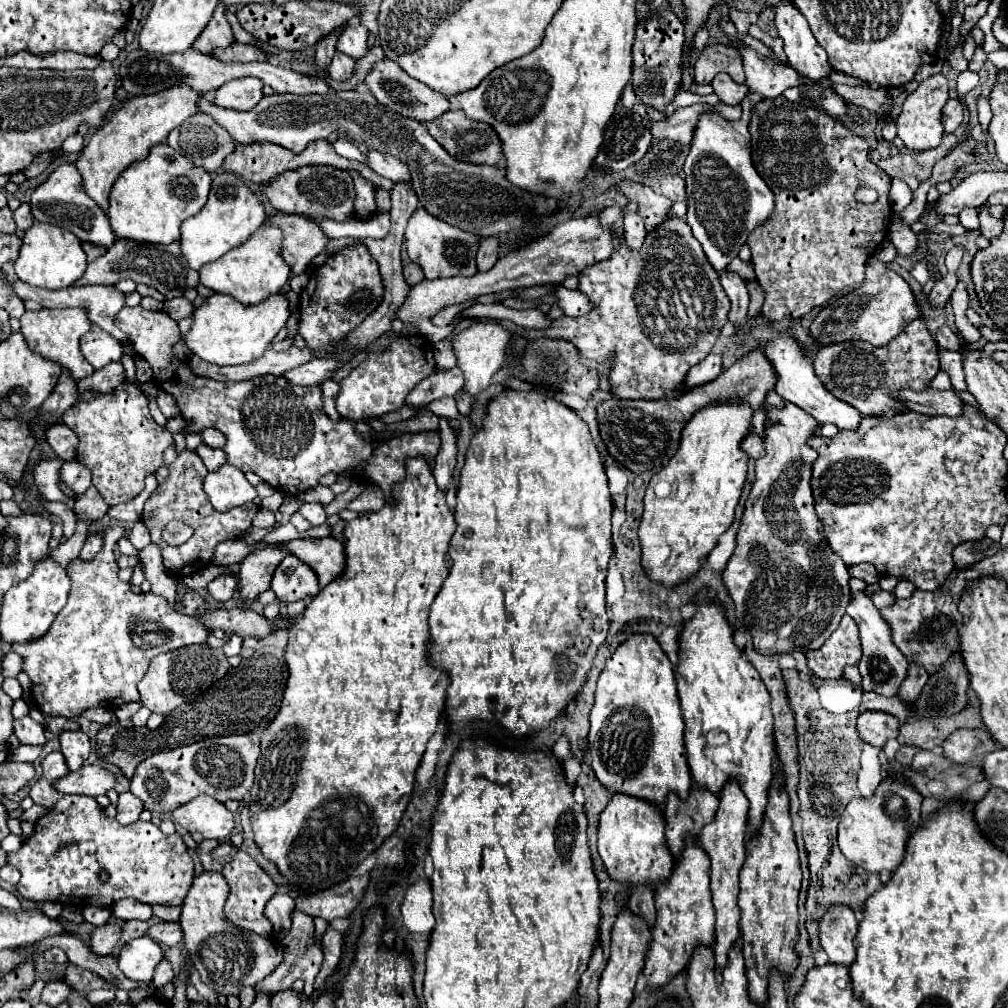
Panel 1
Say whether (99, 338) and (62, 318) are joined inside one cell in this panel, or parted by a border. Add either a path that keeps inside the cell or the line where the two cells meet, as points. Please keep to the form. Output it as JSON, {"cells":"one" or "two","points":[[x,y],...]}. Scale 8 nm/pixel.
{"cells":"two","points":[[92,324],[90,332],[80,338],[80,350],[83,357],[96,370]]}

